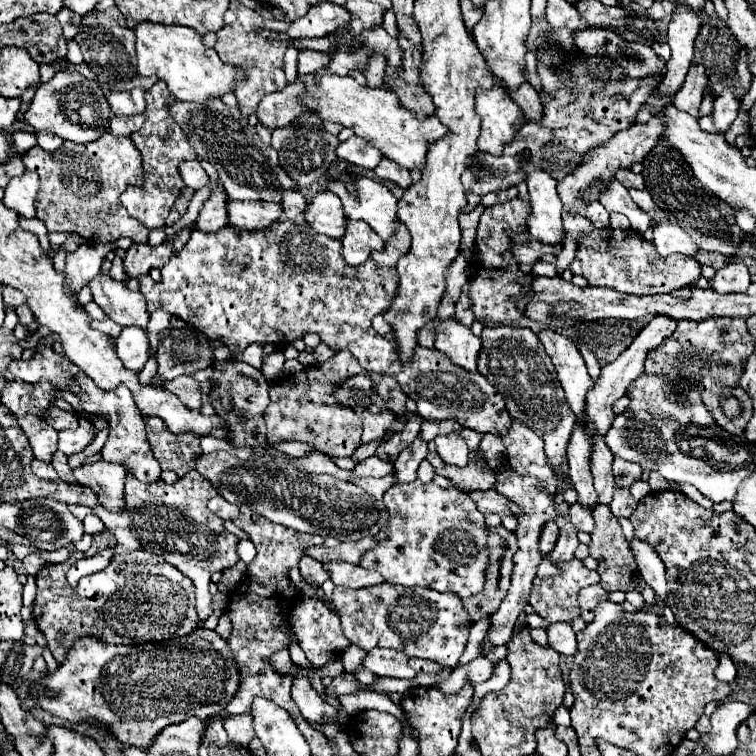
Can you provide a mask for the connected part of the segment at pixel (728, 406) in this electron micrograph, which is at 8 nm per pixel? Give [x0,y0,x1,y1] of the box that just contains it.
[722,397,740,419]

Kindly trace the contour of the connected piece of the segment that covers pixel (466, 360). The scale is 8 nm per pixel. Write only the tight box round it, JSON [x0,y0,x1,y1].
[434,315,482,371]

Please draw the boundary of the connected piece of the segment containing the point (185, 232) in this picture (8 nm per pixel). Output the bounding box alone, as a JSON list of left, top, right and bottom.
[124,227,192,277]

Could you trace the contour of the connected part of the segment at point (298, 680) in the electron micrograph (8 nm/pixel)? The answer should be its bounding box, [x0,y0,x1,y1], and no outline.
[292,673,336,725]

